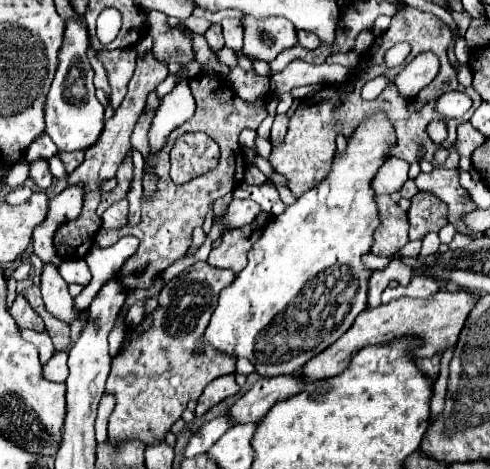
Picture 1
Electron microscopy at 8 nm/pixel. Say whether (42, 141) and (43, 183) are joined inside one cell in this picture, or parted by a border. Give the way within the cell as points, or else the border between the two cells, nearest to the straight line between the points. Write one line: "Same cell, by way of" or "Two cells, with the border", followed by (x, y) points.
Two cells, with the border (29, 162), (32, 162), (33, 160), (39, 158), (46, 158), (49, 161)

